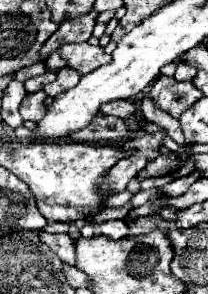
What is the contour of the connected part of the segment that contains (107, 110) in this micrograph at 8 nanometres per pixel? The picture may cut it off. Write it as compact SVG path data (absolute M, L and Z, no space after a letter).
M130 100L128 102L108 102L108 106L104 106L102 110L102 114L106 116L118 116L122 120L134 116L134 112L136 112L136 104Z

